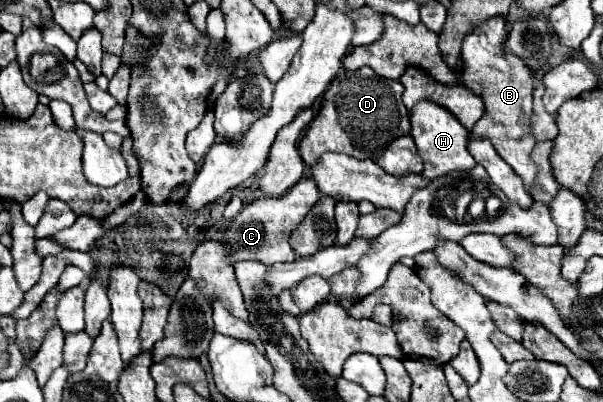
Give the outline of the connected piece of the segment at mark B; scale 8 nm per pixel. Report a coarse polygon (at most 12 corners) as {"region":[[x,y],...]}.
{"region":[[504,18],[462,42],[464,86],[484,116],[490,138],[522,178],[536,180],[532,74],[506,54]]}

